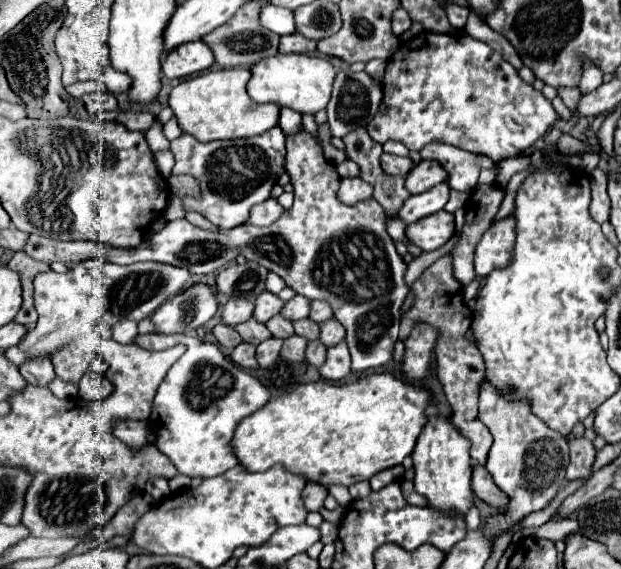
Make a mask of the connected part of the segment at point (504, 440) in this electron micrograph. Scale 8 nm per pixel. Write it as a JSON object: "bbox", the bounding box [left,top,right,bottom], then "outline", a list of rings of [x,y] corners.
{"bbox":[479,380,569,540],"outline":[[[483,380],[479,390],[479,420],[493,434],[493,446],[489,450],[485,468],[493,476],[495,484],[509,496],[507,512],[489,518],[483,524],[483,534],[489,540],[495,540],[501,532],[517,524],[527,514],[543,510],[557,496],[559,488],[565,484],[569,446],[565,436],[559,436],[559,432],[547,428],[543,420],[537,420],[527,398],[507,400],[489,380]]]}

